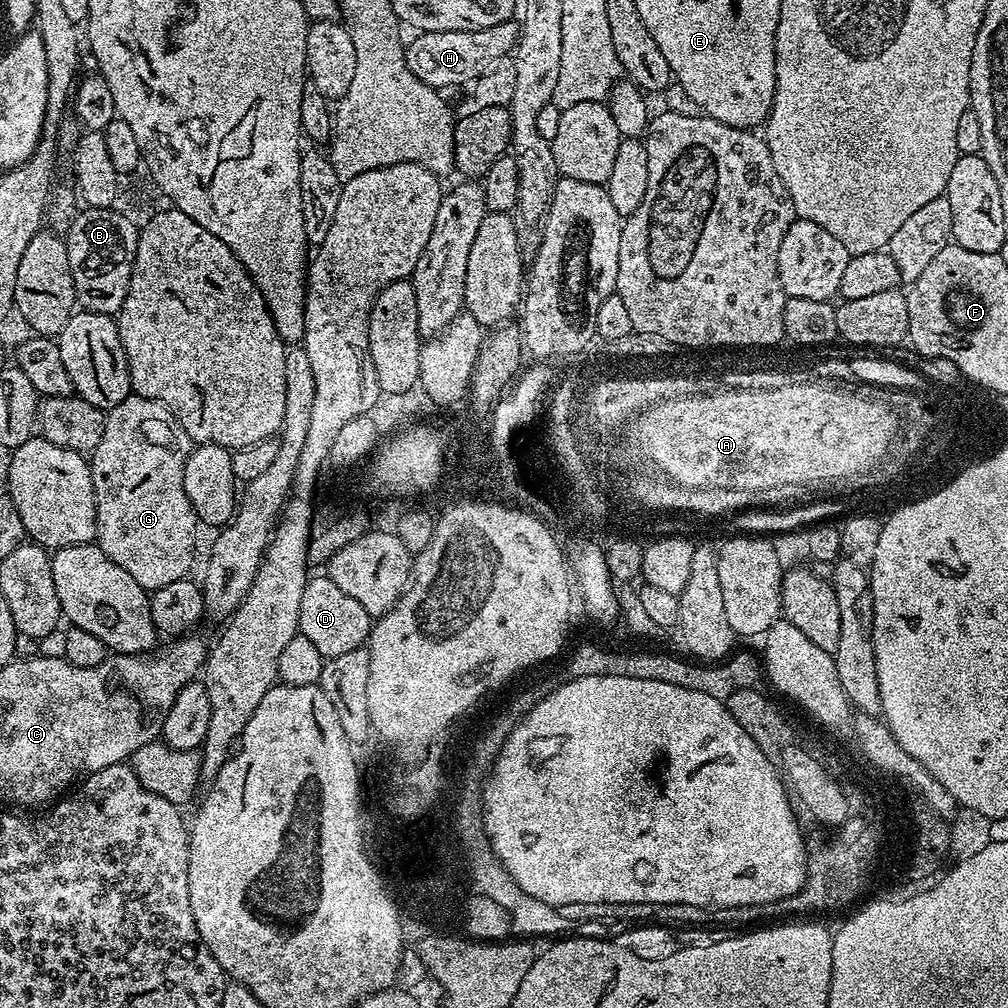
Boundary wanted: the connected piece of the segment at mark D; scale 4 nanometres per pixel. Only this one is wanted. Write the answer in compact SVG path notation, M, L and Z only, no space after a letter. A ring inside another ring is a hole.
M326 574L313 575L306 590L302 590L302 610L298 610L299 635L310 638L318 652L325 658L347 654L355 648L365 647L372 631L374 618L350 594L333 582Z

